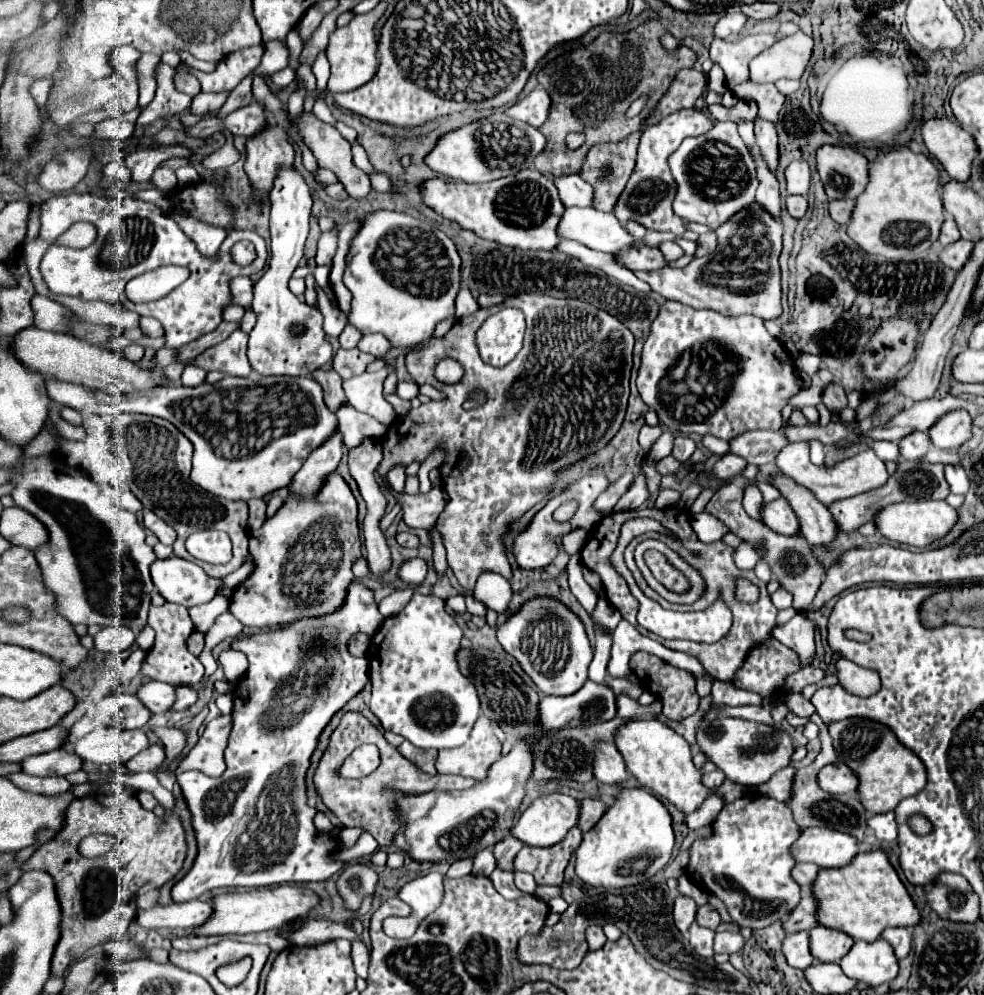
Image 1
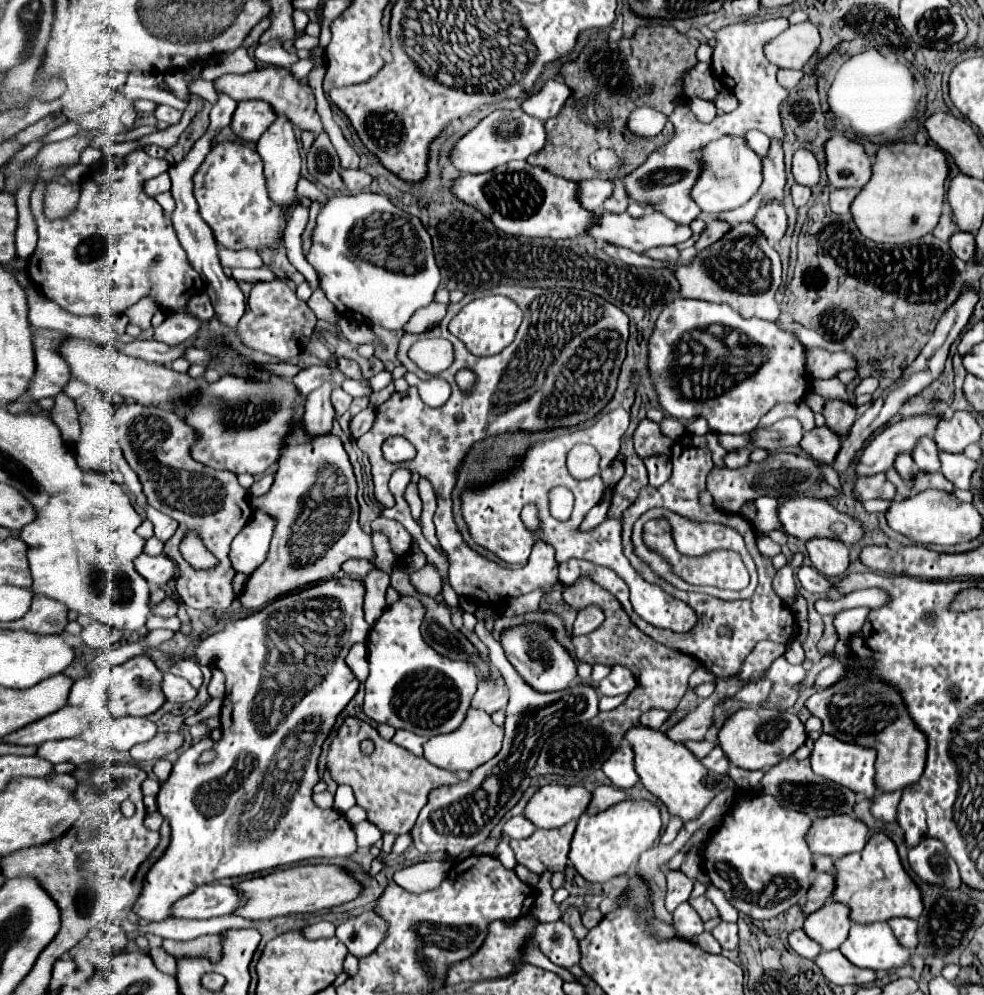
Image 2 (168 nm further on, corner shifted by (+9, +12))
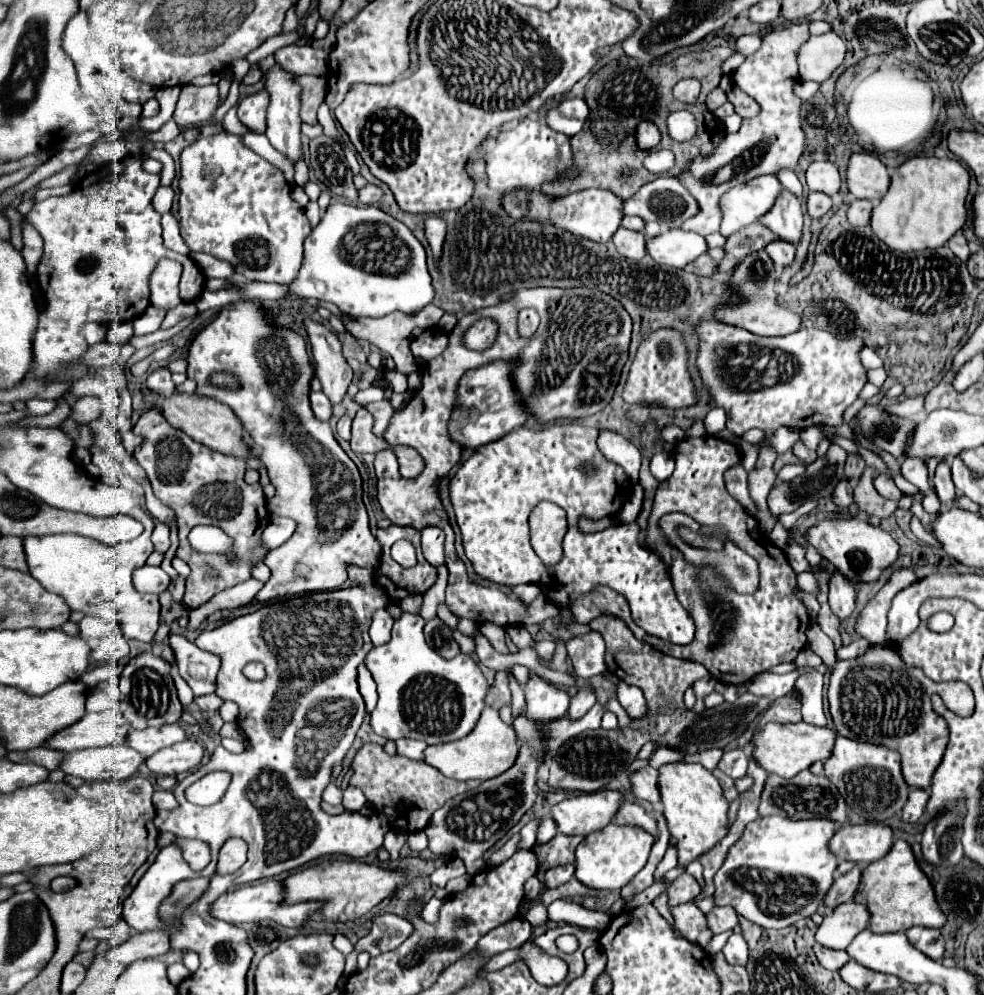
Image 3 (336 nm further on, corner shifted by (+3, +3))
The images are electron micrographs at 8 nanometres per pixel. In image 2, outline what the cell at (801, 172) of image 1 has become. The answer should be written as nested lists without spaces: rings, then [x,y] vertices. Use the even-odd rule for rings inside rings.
[[[807,149],[795,151],[793,169],[791,171],[793,171],[793,177],[795,177],[797,183],[809,185],[809,187],[813,187],[819,181],[819,177],[821,177],[819,163],[817,163],[815,155],[811,151],[807,151]]]

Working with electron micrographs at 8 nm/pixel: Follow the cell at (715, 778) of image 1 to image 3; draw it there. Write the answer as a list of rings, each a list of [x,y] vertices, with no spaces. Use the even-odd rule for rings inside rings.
[[[737,748],[737,750],[729,750],[723,754],[721,762],[719,762],[719,768],[729,774],[731,778],[743,778],[747,774],[747,764],[749,764],[749,756],[745,750]]]

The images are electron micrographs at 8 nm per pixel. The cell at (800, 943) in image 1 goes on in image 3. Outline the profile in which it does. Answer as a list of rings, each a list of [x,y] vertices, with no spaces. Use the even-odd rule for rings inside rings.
[[[815,944],[815,954],[817,954],[817,960],[821,962],[823,968],[827,970],[841,970],[851,958],[845,950],[831,950],[831,948],[825,948],[821,944]]]

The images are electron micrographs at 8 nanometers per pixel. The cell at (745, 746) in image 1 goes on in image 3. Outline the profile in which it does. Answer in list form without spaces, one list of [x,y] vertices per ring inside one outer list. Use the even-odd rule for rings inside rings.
[[[807,722],[797,724],[767,724],[765,730],[759,730],[753,744],[753,756],[769,772],[777,776],[795,776],[801,770],[807,770],[813,762],[825,762],[835,746],[835,730],[821,728]]]

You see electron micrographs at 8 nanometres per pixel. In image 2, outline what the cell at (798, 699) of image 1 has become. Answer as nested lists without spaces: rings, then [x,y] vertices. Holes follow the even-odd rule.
[[[851,675],[837,687],[831,687],[821,693],[813,693],[805,707],[811,715],[823,721],[823,731],[843,739],[845,743],[855,743],[877,751],[875,763],[875,785],[879,793],[899,791],[911,783],[917,783],[925,767],[927,741],[925,735],[911,723],[907,711],[903,711],[903,701],[895,691],[875,683],[865,675]]]

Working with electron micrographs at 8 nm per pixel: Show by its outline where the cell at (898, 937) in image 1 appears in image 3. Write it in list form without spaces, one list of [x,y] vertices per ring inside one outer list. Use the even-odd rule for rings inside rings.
[[[915,926],[915,928],[909,928],[905,934],[907,934],[909,942],[911,942],[915,948],[921,948],[921,952],[925,952],[929,958],[933,958],[933,960],[941,960],[941,958],[943,958],[945,938],[943,938],[941,930]]]

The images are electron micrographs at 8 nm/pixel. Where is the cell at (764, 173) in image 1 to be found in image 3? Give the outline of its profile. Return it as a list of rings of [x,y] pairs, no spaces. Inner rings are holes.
[[[777,240],[777,244],[767,244],[765,252],[771,256],[771,260],[773,260],[777,270],[787,268],[795,258],[793,244],[785,244],[785,240]]]

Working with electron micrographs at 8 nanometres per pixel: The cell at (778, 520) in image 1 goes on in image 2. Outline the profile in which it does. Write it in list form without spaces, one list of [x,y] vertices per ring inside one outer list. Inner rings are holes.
[[[785,497],[777,507],[777,515],[779,515],[779,521],[781,521],[785,533],[793,535],[801,541],[807,541],[807,539],[813,539],[813,537],[837,537],[847,547],[851,547],[853,543],[857,543],[863,537],[863,529],[861,529],[859,521],[855,521],[853,517],[849,517],[845,513],[839,513],[835,507],[831,507],[829,503],[825,503],[821,499]]]

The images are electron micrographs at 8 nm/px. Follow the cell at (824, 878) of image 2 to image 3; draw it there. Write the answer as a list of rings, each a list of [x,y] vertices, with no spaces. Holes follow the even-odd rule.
[[[855,864],[855,868],[851,872],[837,876],[837,880],[833,882],[833,888],[829,890],[829,896],[825,896],[825,906],[837,908],[839,904],[853,900],[857,894],[863,870],[865,870],[865,864]]]

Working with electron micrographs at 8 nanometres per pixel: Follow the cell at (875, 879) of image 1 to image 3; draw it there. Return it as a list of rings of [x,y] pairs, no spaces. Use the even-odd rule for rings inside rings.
[[[897,840],[893,844],[893,848],[889,850],[889,854],[873,864],[869,864],[865,868],[865,876],[861,878],[861,882],[875,882],[871,886],[859,886],[857,892],[857,902],[859,902],[859,894],[863,894],[863,902],[867,904],[869,912],[871,912],[871,930],[875,934],[889,934],[889,932],[905,932],[913,926],[927,926],[927,928],[941,928],[945,924],[945,914],[939,908],[939,902],[935,898],[935,890],[929,882],[929,878],[923,874],[921,866],[917,864],[911,846],[905,840]]]

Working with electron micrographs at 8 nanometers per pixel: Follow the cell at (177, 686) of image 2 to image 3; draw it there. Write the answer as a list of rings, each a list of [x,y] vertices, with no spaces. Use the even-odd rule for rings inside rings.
[[[209,694],[209,696],[195,698],[195,704],[197,704],[201,710],[205,710],[205,712],[217,712],[217,710],[221,708],[223,700],[221,700],[219,696],[215,696],[215,694]]]

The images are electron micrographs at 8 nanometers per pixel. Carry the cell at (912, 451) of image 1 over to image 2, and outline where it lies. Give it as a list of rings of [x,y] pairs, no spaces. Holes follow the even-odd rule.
[[[921,437],[911,451],[911,457],[919,471],[939,471],[937,445],[931,437]]]

